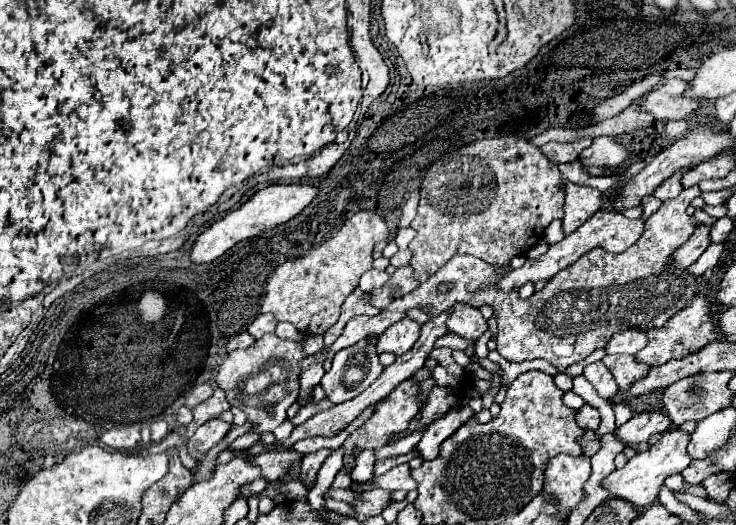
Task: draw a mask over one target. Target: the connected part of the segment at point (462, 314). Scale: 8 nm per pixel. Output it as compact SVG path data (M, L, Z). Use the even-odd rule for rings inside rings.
M456 302L452 306L452 316L448 316L448 330L462 336L462 338L472 338L476 340L486 332L488 324L482 318L478 308L472 308L468 304Z

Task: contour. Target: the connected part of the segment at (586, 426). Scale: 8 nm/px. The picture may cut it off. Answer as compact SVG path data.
M584 404L578 412L576 412L576 424L582 428L582 430L596 430L598 424L600 424L600 414L596 408Z

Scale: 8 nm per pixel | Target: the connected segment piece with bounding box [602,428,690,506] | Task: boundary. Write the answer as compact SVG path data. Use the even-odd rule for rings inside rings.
M676 428L672 432L664 432L662 440L654 446L650 446L644 452L636 452L624 468L614 470L602 484L610 490L610 498L624 498L632 502L634 506L650 506L658 498L658 490L664 484L664 480L672 474L680 474L688 464L690 456L686 452L686 444L690 440L690 434Z

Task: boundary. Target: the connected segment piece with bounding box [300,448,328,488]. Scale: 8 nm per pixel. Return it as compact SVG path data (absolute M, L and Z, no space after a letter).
M328 448L324 450L318 450L318 452L310 452L310 454L304 454L302 458L302 466L300 466L300 478L302 478L302 484L306 488L310 488L314 484L314 478L318 474L318 468L322 466L322 462L326 460L328 456Z

